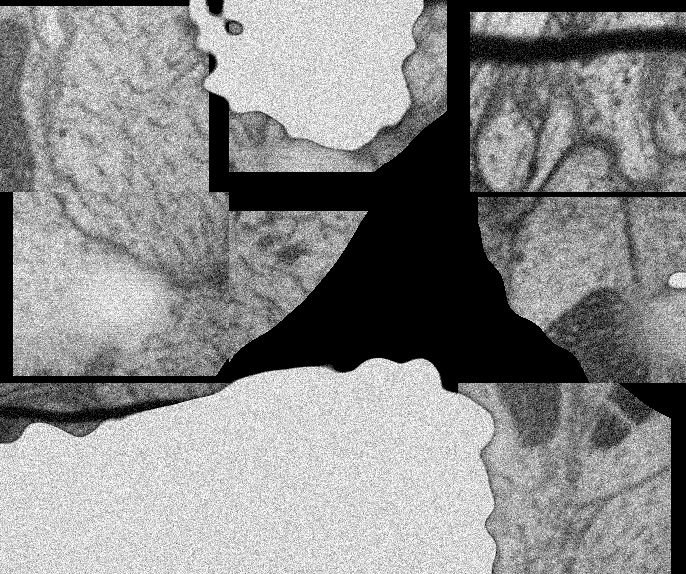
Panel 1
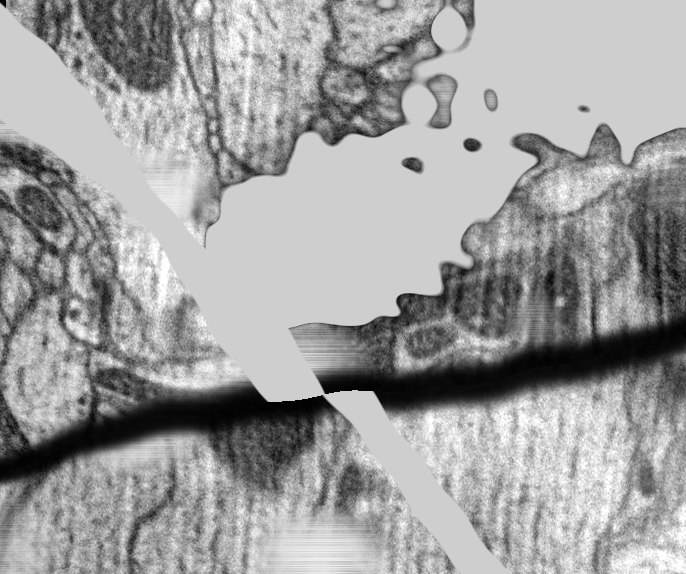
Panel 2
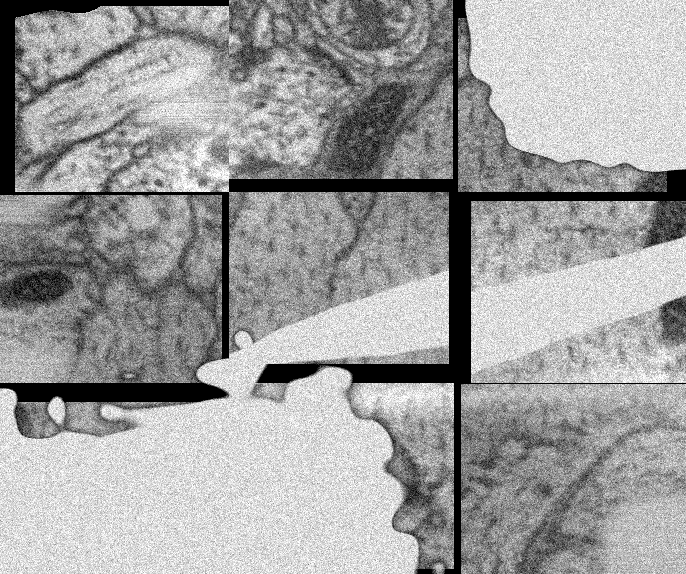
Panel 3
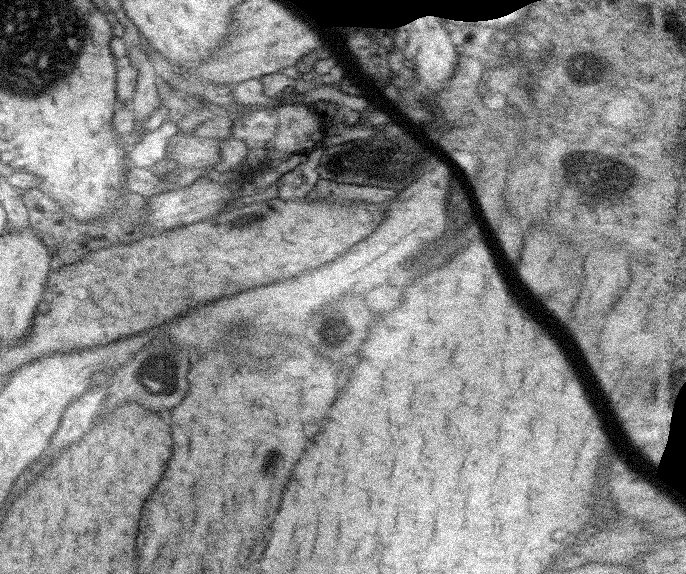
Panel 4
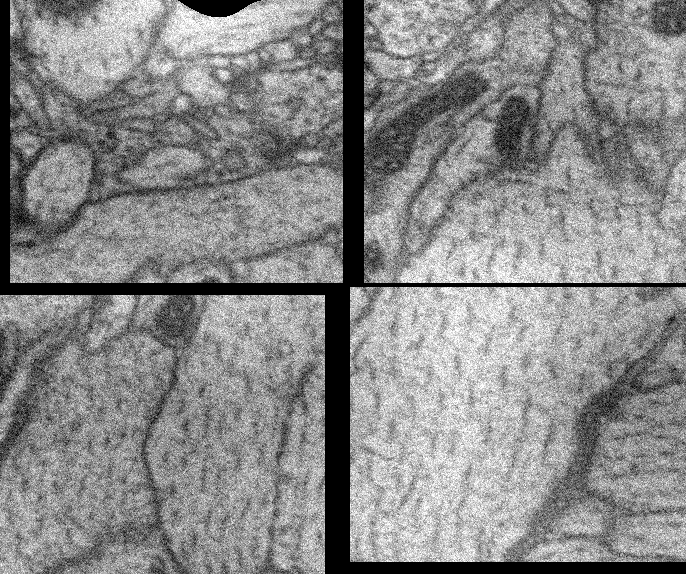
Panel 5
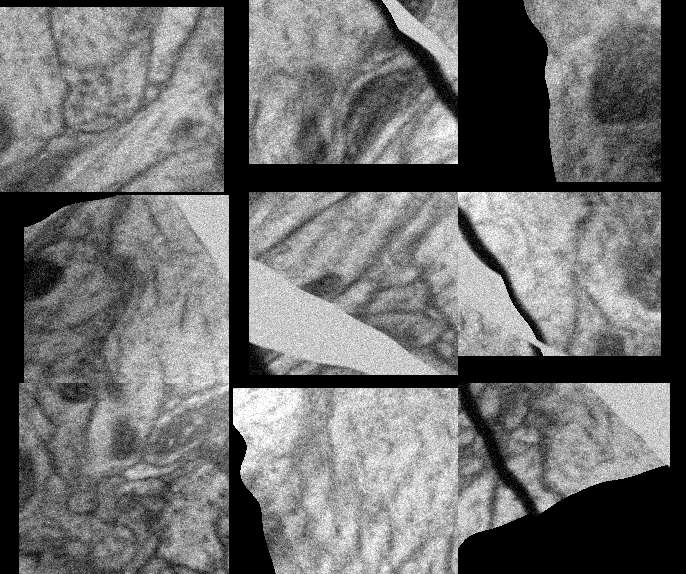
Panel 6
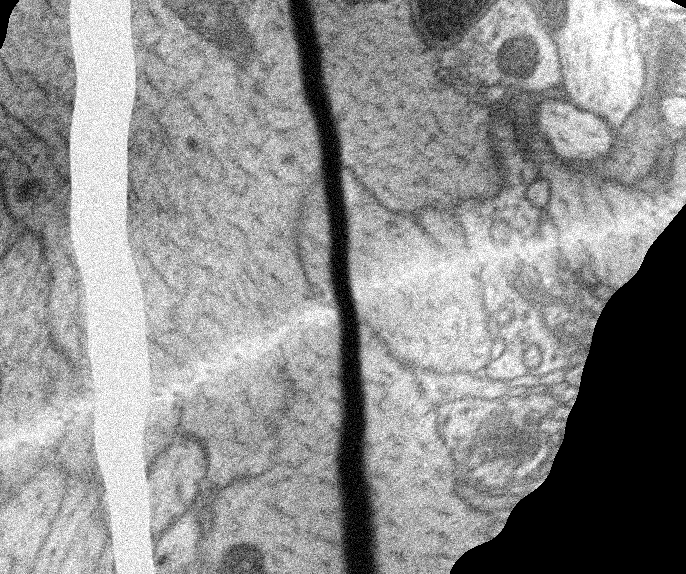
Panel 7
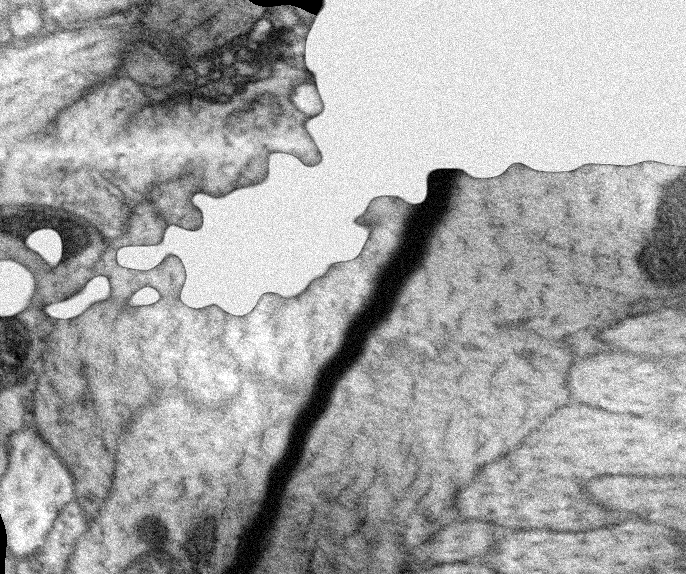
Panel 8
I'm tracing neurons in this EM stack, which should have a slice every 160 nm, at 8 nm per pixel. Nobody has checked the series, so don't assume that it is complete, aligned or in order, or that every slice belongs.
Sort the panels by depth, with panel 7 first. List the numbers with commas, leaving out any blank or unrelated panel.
7, 8, 3, 1, 5, 4, 6, 2

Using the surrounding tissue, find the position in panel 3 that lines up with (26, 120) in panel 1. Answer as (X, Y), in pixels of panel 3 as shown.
(395, 143)

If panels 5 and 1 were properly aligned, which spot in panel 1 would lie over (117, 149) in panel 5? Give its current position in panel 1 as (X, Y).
(539, 100)

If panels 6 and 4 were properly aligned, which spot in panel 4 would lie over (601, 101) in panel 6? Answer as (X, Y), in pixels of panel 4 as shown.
(639, 187)

